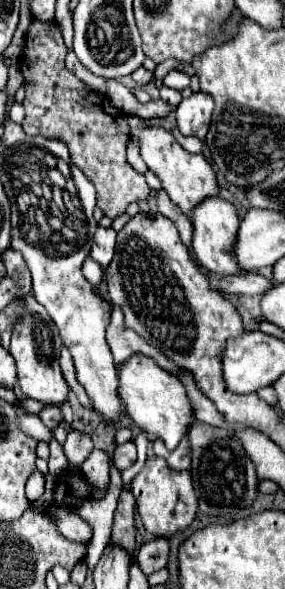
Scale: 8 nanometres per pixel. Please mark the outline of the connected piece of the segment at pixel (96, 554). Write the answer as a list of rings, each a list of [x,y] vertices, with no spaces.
[[[113,466],[111,468],[111,484],[107,488],[107,494],[101,500],[85,500],[77,506],[77,514],[91,526],[93,536],[89,540],[85,564],[89,570],[95,570],[99,558],[103,556],[109,540],[111,540],[111,526],[113,526],[113,514],[117,506],[117,496],[121,490],[121,474]]]

